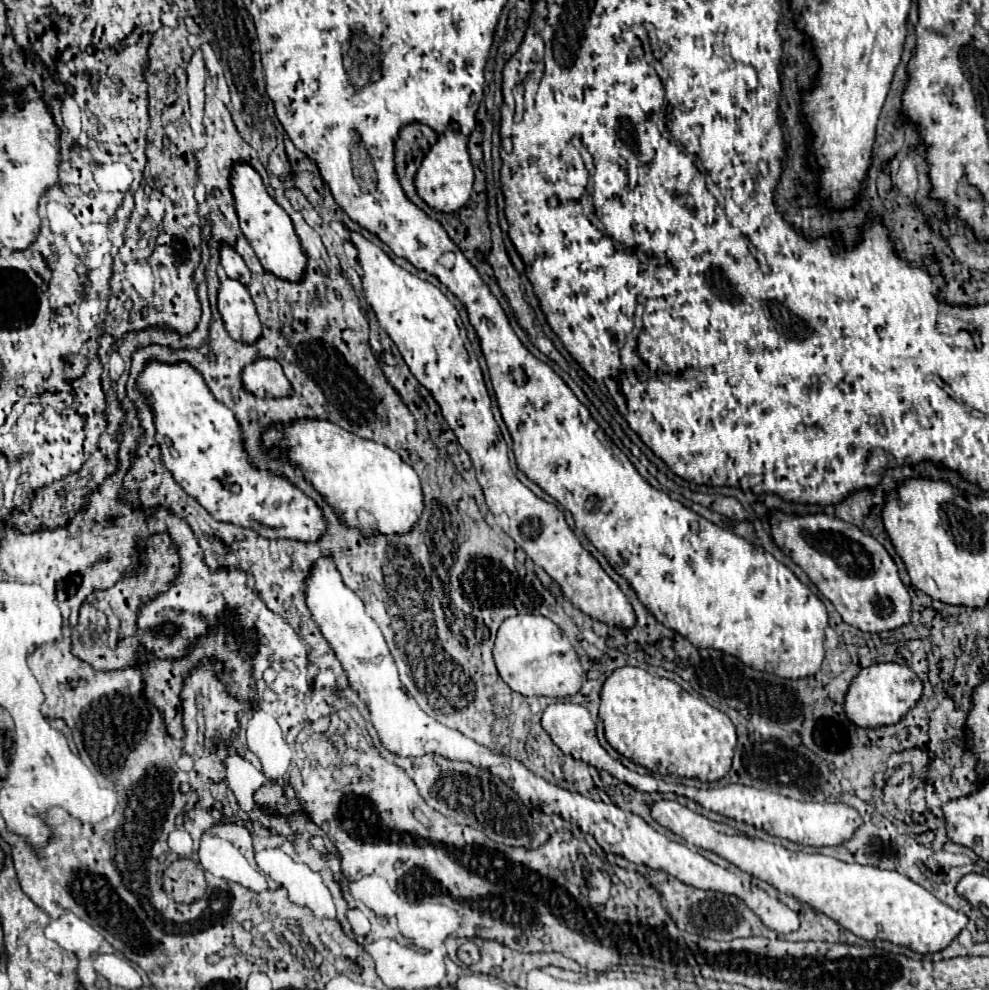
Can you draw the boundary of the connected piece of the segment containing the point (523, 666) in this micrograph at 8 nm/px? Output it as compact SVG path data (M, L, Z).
M540 614L512 616L502 622L494 642L494 660L502 680L522 696L574 696L582 686L584 670L564 632Z

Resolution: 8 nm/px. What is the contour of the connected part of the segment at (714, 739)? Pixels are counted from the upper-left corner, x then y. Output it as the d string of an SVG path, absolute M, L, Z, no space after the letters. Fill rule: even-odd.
M624 666L602 686L599 718L608 744L650 772L716 782L732 766L737 733L730 718L708 702L688 694L676 682L652 676L642 668Z

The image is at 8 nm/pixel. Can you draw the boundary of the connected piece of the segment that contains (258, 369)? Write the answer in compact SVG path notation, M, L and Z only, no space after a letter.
M258 358L242 370L242 386L256 398L284 398L292 394L282 366L272 358Z

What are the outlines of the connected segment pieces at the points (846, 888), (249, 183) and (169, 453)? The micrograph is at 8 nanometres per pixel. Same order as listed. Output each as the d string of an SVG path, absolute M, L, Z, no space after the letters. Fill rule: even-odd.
M658 800L652 806L652 818L660 826L684 838L688 844L716 852L720 858L732 862L740 870L768 882L778 892L790 894L800 902L812 906L814 910L830 916L840 926L864 940L880 938L898 946L906 946L918 954L928 954L944 950L968 924L966 914L942 904L920 884L894 870L890 872L874 866L846 864L824 854L790 852L782 846L758 838L748 838L742 834L730 836L724 830L718 830L728 826L716 824L678 802Z
M236 162L232 166L230 178L232 178L230 190L234 196L234 206L236 206L240 230L244 232L250 246L254 248L260 264L264 266L264 270L276 274L278 278L288 278L290 282L298 282L300 274L304 274L306 258L304 258L304 252L300 250L300 242L296 238L292 220L282 210L282 206L278 206L274 202L274 198L270 198L260 174L250 164Z
M146 362L136 388L154 414L156 442L166 468L186 494L196 498L216 520L252 528L264 538L292 538L310 542L324 534L320 508L272 472L254 470L240 446L240 426L232 410L214 398L202 374L188 362Z

